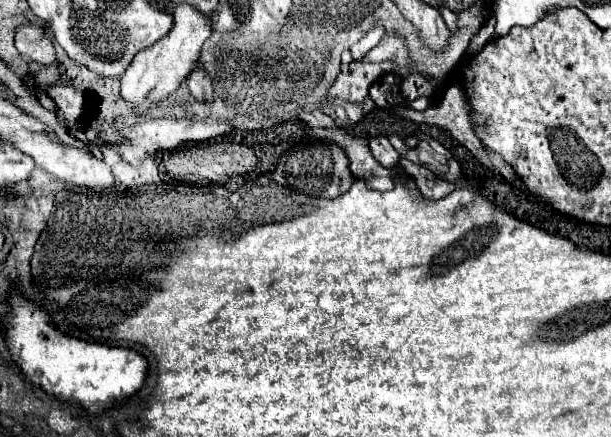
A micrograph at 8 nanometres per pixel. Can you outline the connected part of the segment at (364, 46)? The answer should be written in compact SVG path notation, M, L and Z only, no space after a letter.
M371 26L371 30L357 42L357 44L353 44L353 48L351 48L351 54L353 54L353 58L361 58L363 54L367 54L373 46L377 46L379 44L379 40L383 38L383 26Z

